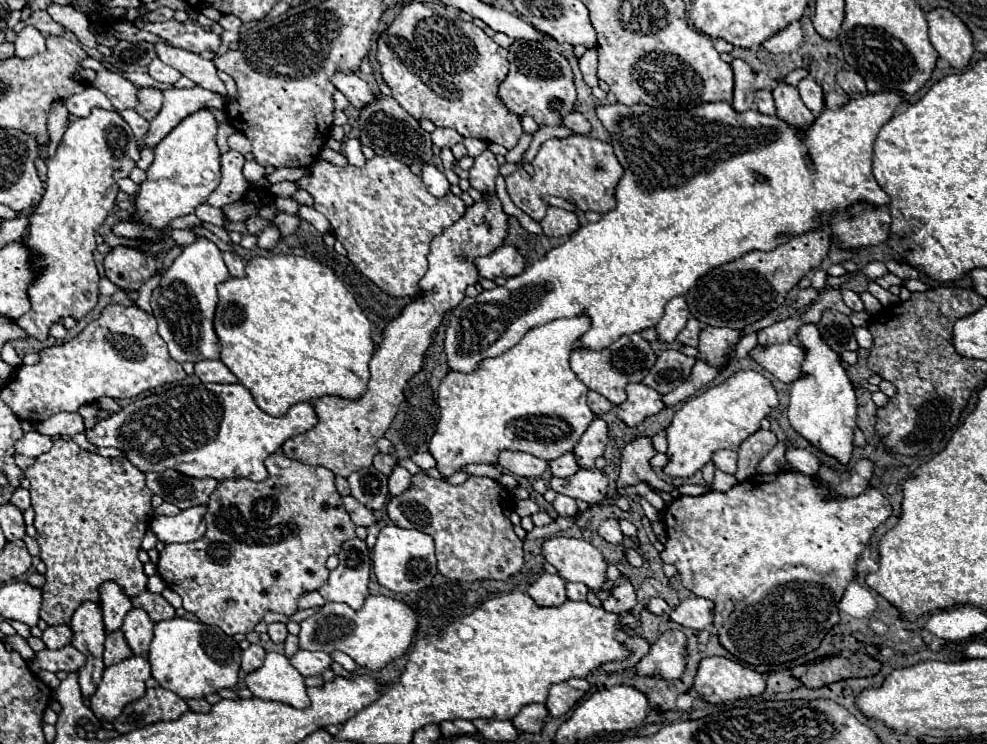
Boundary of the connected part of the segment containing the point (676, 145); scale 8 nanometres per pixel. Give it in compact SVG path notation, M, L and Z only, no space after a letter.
M884 91L884 93L866 93L866 95L856 95L850 97L842 107L838 109L824 109L816 121L806 127L806 129L796 129L790 127L788 123L784 123L780 117L776 115L764 115L756 109L738 113L730 103L726 101L716 101L716 103L702 103L698 107L692 107L690 111L680 109L680 111L672 111L672 109L660 109L660 107L648 107L648 105L622 105L622 103L614 103L614 105L598 105L594 111L600 119L600 123L606 127L606 131L612 137L612 147L614 147L614 155L618 157L620 165L624 167L624 177L620 179L618 187L616 187L616 209L608 211L602 215L602 219L598 223L586 223L582 225L576 235L560 245L554 247L552 251L548 251L542 259L538 259L536 263L532 263L530 267L526 267L520 275L516 277L508 277L508 287L494 287L490 291L482 291L478 297L464 297L464 301L452 309L450 315L450 323L446 327L446 357L448 357L448 367L454 371L464 371L470 373L472 369L476 369L476 365L486 359L486 357L496 357L502 355L504 351L508 351L510 347L514 347L528 329L544 325L548 321L560 319L560 317L574 317L580 315L582 311L586 311L592 319L592 327L582 335L582 347L588 349L604 349L610 343L614 343L620 335L630 335L630 333L638 333L644 331L648 327L654 327L660 317L664 315L664 307L666 303L676 297L676 295L684 295L688 293L696 281L700 277L704 277L708 271L712 271L714 267L720 267L724 263L730 263L734 259L738 259L740 255L746 255L748 251L760 249L760 251L774 251L776 243L780 243L780 239L792 239L792 235L804 235L808 231L818 231L824 227L816 227L816 215L820 215L820 211L844 211L844 207L848 207L848 203L856 203L856 199L864 199L864 203L876 203L876 207L888 205L890 199L888 195L880 189L880 185L876 183L874 175L872 175L872 145L874 139L878 137L878 131L882 129L884 123L888 123L894 113L898 111L898 107L904 105L904 99L900 93L894 91Z

